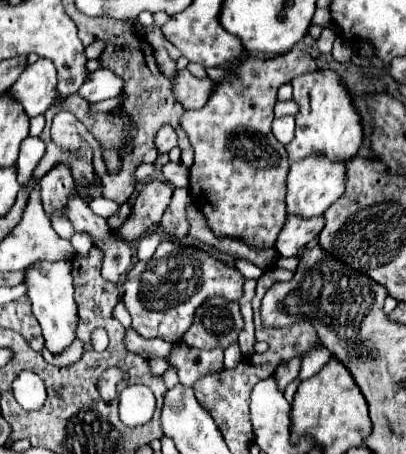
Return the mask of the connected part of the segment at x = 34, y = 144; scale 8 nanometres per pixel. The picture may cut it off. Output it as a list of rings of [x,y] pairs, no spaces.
[[[28,136],[28,138],[22,142],[22,148],[20,148],[16,162],[20,186],[24,186],[24,184],[30,180],[32,168],[36,168],[36,164],[38,164],[40,158],[42,158],[42,154],[44,154],[44,142],[40,142],[38,138]]]

